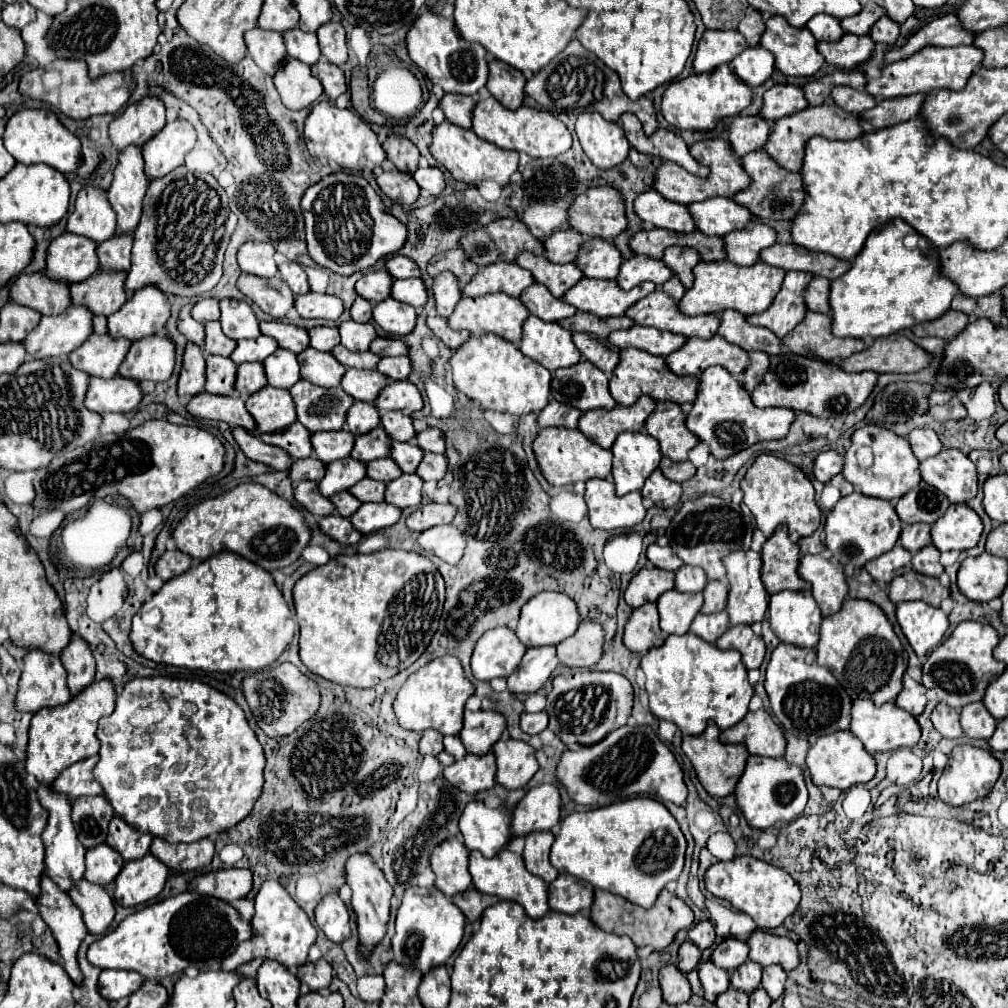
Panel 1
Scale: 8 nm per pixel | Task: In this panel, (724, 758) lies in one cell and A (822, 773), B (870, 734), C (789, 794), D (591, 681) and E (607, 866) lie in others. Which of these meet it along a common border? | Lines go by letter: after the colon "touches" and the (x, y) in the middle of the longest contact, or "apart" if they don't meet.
A: apart
B: apart
C: touches (741, 774)
D: apart
E: apart

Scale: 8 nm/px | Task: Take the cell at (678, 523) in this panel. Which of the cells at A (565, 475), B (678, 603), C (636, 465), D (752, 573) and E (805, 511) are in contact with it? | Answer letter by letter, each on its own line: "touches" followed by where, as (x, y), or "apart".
A: apart
B: apart
C: apart
D: touches (738, 550)
E: touches (750, 515)

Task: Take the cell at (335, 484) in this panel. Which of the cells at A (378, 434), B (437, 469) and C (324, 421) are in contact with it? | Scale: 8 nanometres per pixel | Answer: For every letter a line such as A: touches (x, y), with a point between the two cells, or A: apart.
A: touches (358, 459)
B: apart
C: apart

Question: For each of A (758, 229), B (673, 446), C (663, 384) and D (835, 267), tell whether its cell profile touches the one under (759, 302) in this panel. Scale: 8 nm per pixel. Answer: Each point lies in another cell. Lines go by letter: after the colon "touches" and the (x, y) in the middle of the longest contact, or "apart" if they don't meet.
A: touches (739, 264)
B: apart
C: apart
D: touches (772, 265)

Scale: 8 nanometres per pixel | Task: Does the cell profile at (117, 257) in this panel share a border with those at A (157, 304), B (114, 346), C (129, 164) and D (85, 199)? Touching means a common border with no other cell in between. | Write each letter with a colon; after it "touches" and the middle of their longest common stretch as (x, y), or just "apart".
A: apart
B: apart
C: touches (123, 233)
D: touches (107, 238)

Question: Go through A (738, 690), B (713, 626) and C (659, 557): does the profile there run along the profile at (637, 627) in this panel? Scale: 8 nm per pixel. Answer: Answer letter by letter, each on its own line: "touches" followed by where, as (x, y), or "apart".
A: touches (653, 646)
B: apart
C: apart

